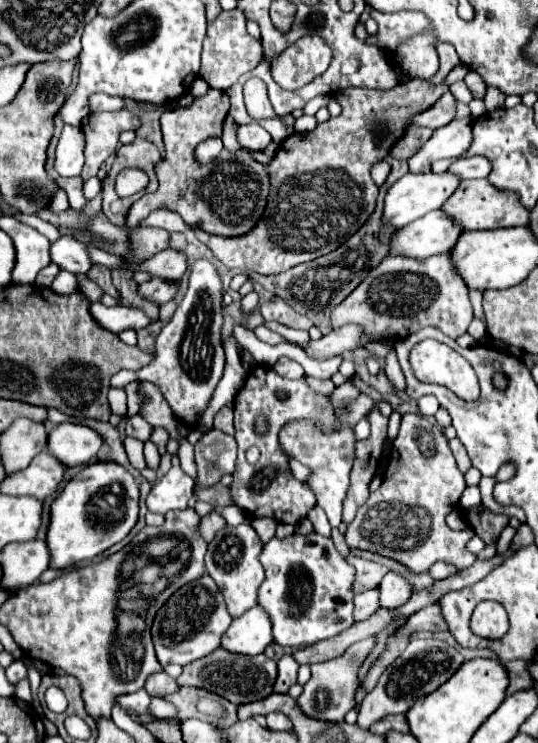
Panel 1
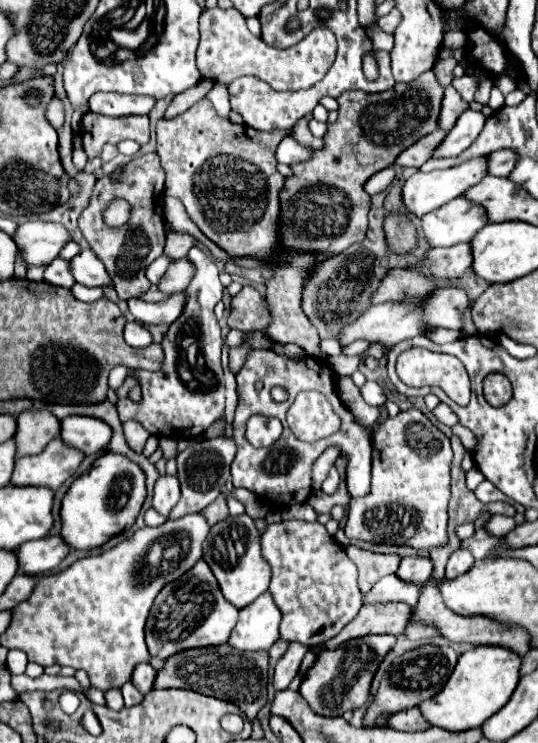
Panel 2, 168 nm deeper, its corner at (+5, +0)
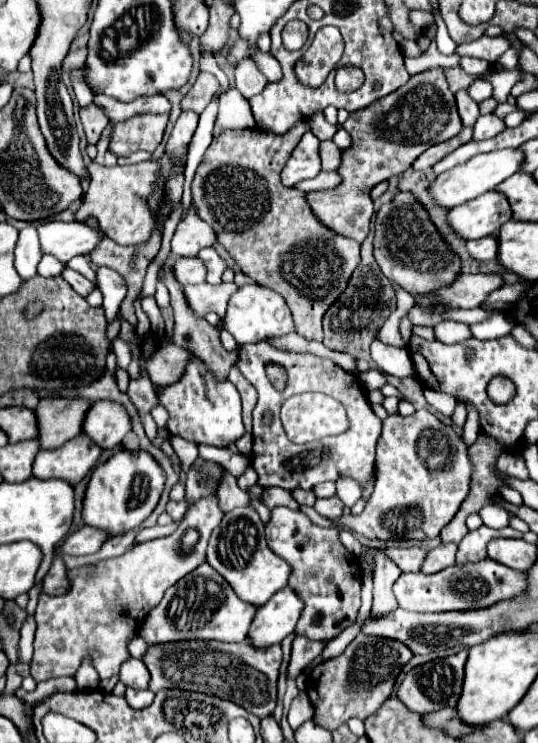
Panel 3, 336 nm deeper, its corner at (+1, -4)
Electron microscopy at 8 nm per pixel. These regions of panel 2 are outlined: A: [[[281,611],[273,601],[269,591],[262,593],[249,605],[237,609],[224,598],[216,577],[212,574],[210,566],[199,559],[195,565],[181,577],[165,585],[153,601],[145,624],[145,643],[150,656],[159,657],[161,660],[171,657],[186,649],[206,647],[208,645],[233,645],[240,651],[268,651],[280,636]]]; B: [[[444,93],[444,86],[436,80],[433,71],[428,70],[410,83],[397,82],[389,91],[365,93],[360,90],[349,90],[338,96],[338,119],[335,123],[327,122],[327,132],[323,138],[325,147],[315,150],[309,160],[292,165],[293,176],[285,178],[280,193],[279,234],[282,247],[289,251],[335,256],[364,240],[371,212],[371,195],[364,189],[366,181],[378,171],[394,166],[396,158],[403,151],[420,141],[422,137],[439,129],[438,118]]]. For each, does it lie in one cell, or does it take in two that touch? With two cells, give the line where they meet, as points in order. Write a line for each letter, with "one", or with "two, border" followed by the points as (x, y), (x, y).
A: two, border (239, 609), (238, 618), (231, 630), (229, 639), (226, 641)
B: one

